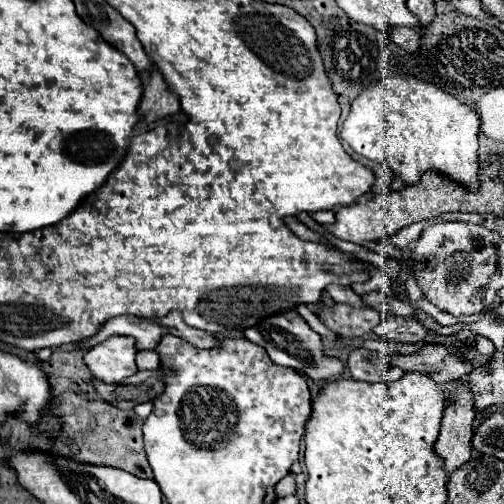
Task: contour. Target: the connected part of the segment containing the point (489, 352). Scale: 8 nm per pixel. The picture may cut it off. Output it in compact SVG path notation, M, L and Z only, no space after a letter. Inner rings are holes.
M479 336L477 338L477 350L483 354L483 356L487 356L489 360L493 360L493 356L495 356L495 344L491 342L491 340L487 340L487 338L483 338L483 336Z

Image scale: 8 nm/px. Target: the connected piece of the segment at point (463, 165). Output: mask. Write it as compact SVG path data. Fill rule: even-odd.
M389 74L383 80L363 88L359 96L351 102L351 112L343 122L341 138L357 154L389 166L399 178L405 180L405 184L417 184L419 176L423 176L425 172L439 170L449 178L457 180L459 184L465 184L465 188L477 188L475 180L479 170L477 132L479 132L479 116L473 110L469 110L469 106L461 104L457 98L419 78Z

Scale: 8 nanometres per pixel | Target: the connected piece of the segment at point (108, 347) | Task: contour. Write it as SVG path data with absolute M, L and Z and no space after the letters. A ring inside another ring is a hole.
M111 336L105 342L85 352L85 362L93 368L95 378L105 382L121 382L123 378L137 372L135 364L135 338Z

